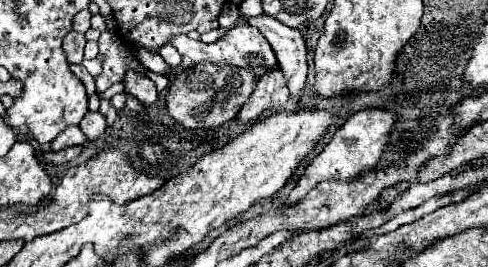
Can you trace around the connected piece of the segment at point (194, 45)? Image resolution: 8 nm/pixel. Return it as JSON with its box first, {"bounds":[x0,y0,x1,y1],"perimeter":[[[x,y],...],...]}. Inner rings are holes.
{"bounds":[171,24,277,78],"perimeter":[[[239,24],[231,30],[227,30],[227,34],[217,40],[215,44],[203,44],[199,40],[191,40],[189,36],[181,34],[181,36],[175,36],[171,40],[171,44],[177,48],[177,52],[183,56],[183,58],[189,58],[193,64],[199,64],[199,62],[213,62],[213,64],[231,64],[231,66],[249,66],[253,68],[253,74],[259,78],[261,72],[269,72],[271,68],[275,68],[277,64],[277,58],[275,58],[275,52],[271,50],[269,42],[265,40],[265,36],[259,32],[259,28],[255,26],[249,26],[249,24]]]}

